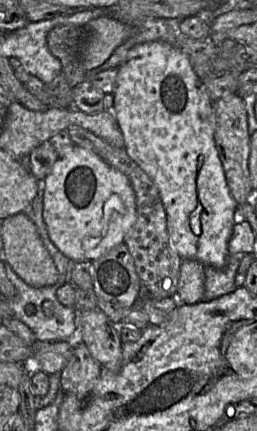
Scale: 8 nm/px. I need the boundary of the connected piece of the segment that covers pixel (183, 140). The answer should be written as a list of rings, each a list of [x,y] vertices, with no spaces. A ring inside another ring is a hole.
[[[150,41],[133,46],[127,53],[126,58],[118,67],[115,89],[113,91],[114,103],[112,112],[119,125],[124,139],[124,148],[128,156],[148,175],[155,184],[163,207],[166,213],[166,225],[170,242],[181,257],[181,259],[194,259],[202,263],[204,266],[213,266],[221,269],[226,265],[230,256],[228,252],[228,242],[232,235],[233,226],[235,224],[234,212],[238,206],[237,202],[230,194],[226,183],[222,163],[219,159],[218,152],[214,141],[215,131],[215,114],[213,104],[210,99],[204,83],[197,77],[190,65],[189,58],[176,46],[164,41]],[[202,207],[200,214],[201,234],[195,235],[189,226],[190,213],[195,209]]]

